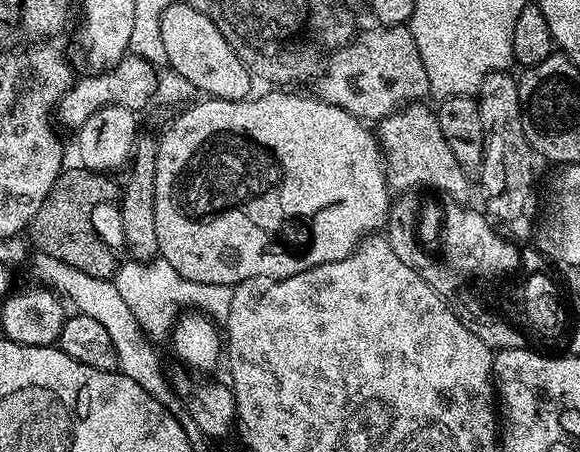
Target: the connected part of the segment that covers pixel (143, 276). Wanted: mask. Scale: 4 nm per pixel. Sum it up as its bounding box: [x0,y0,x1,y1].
[113,258,234,338]

